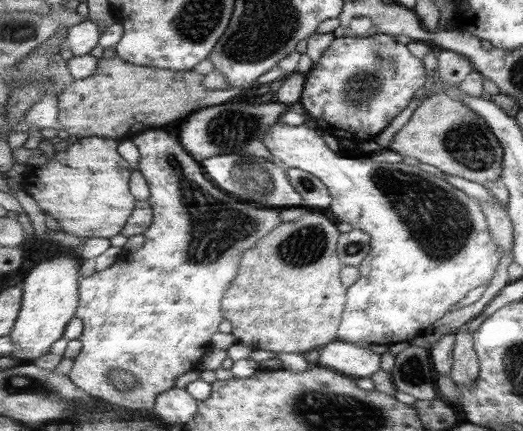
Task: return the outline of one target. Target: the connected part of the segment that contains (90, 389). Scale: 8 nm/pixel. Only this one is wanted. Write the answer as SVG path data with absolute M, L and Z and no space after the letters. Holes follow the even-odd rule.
M149 128L140 130L140 133L133 139L139 150L141 151L140 165L138 170L144 174L147 182L151 186L151 196L149 202L152 204L155 218L152 227L144 233L145 242L143 246L135 252L126 252L124 256L118 260L112 267L109 267L104 271L95 271L91 276L82 276L80 280L80 305L77 309L76 318L82 319L85 328L81 337L83 343L83 350L80 355L74 359L74 368L70 373L70 380L78 386L78 388L88 392L90 396L103 398L104 402L108 404L116 405L130 411L153 411L156 406L157 397L162 393L166 393L170 389L176 386L176 381L184 373L188 371L199 370L201 363L210 353L210 343L212 343L212 335L220 331L220 326L225 317L223 314L223 299L226 295L226 291L232 287L236 275L238 275L238 269L240 269L240 261L242 261L242 255L252 249L256 243L260 243L260 239L264 239L268 233L272 233L280 223L282 223L282 217L280 217L280 211L276 209L264 209L264 207L252 207L248 203L242 203L238 201L236 197L230 197L228 193L220 191L218 187L214 187L212 181L208 181L208 177L202 163L196 161L195 157L192 157L191 153L184 147L184 144L180 141L178 136L172 136L166 132L165 129ZM110 371L128 371L130 375L136 377L136 388L128 392L118 392L116 386L110 382Z

